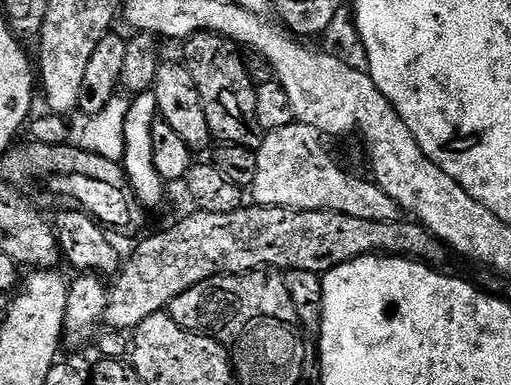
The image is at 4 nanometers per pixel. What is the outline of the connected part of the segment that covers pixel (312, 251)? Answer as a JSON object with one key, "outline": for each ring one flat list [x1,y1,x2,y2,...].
{"outline":[[258,204,244,205,237,212,195,210,188,218,181,219,171,231,163,230,145,239,136,248,131,263,128,261,118,275,119,284,116,288,114,286,110,295,105,322,112,331,134,331,141,320,149,320,149,316,164,313,173,299,181,296,181,292,189,292,197,284,217,278,220,274,250,274,253,270,274,268,279,272,300,270,322,276,341,264,368,256,413,258,439,268,444,265,442,262,446,260,447,254,449,250,444,242,414,220,361,220,361,216,345,216,332,210,294,210]]}

